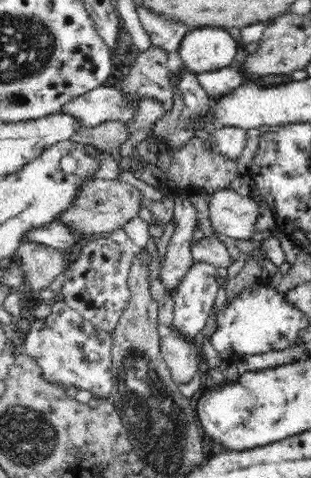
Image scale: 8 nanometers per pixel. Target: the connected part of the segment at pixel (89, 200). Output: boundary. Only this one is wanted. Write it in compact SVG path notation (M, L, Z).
M93 180L83 186L83 190L77 195L75 206L61 214L59 221L65 225L71 225L83 235L93 234L94 237L113 232L124 227L139 217L142 204L142 193L135 186L117 180Z

